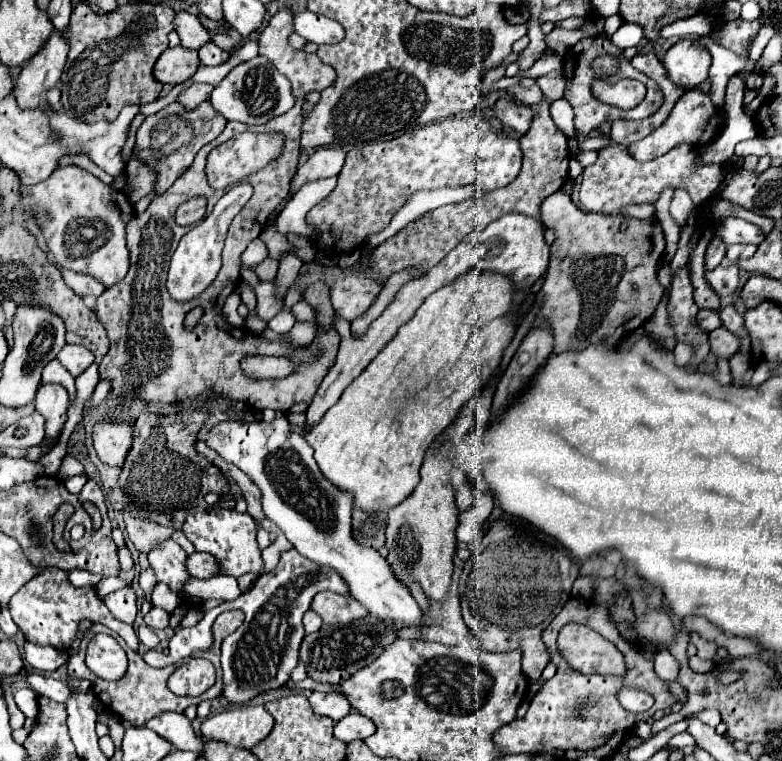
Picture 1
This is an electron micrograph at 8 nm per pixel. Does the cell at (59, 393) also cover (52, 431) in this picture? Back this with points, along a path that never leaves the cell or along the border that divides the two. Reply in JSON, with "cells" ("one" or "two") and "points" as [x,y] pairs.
{"cells":"one","points":[[58,404]]}

